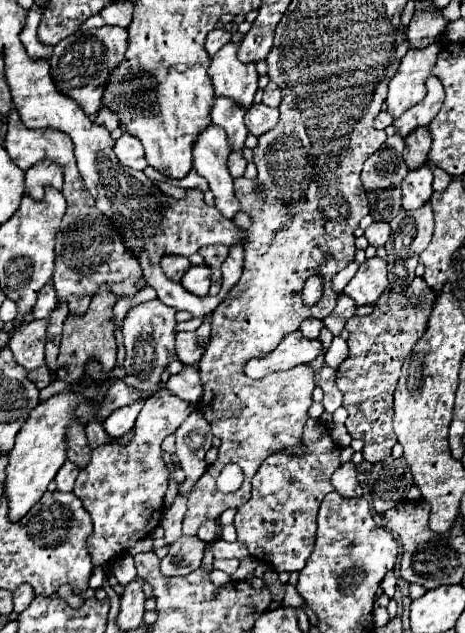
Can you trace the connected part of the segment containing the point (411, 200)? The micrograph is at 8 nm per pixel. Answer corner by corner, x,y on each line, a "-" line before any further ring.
421,166
421,170
411,170
403,182
403,208
417,210
425,206
433,194
431,182
433,174
427,166

